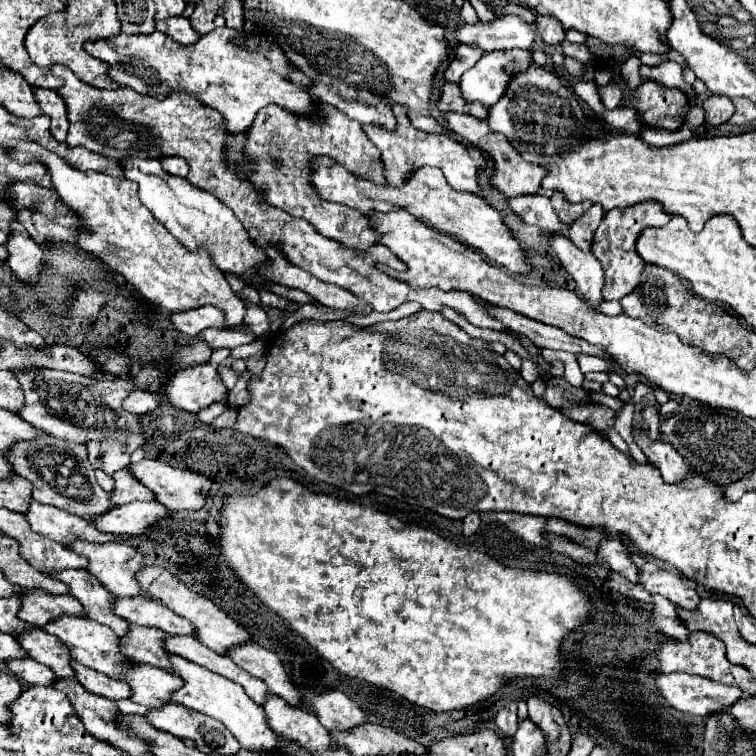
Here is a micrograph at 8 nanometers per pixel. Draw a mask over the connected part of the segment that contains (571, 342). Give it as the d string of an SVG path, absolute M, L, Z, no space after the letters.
M484 303L488 315L492 315L492 319L504 323L504 327L514 329L516 333L526 335L530 341L534 341L540 349L564 349L570 353L588 353L588 355L598 355L604 357L604 353L600 351L600 347L592 347L590 343L584 343L582 339L576 339L568 333L564 333L562 329L550 327L546 323L538 323L534 319L528 319L516 311L508 311L504 307L496 307L490 303Z

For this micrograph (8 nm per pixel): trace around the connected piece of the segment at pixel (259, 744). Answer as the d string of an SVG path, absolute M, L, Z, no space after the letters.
M166 653L168 661L170 661L170 673L182 679L182 687L176 689L170 695L170 701L186 705L190 709L196 709L204 715L210 715L214 719L218 719L220 723L224 723L230 733L236 737L236 741L240 743L242 749L248 751L276 751L278 749L278 737L276 733L268 727L266 719L264 719L264 711L260 711L260 705L252 703L252 699L244 693L244 689L236 683L232 683L230 679L224 679L222 675L216 675L214 671L208 671L196 663L188 663L188 659L176 655L176 653Z

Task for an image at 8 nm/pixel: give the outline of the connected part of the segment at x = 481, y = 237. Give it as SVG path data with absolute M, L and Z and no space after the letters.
M314 156L311 177L312 187L322 199L344 203L352 209L358 209L364 215L370 209L392 211L396 207L404 207L408 213L412 213L414 217L418 217L426 225L434 227L436 231L440 231L444 235L452 235L456 239L462 239L462 243L466 243L468 247L484 251L484 255L490 261L504 265L508 271L512 271L512 273L528 273L530 271L530 267L524 259L524 251L520 249L518 241L512 237L510 229L502 223L498 211L492 209L486 203L486 199L482 199L474 193L452 189L446 183L442 171L438 171L436 167L420 167L416 171L412 171L410 177L400 187L384 187L384 185L376 185L368 179L360 179L360 177L352 175L334 159Z

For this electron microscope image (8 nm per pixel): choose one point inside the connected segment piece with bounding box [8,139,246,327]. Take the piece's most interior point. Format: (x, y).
(111, 220)

